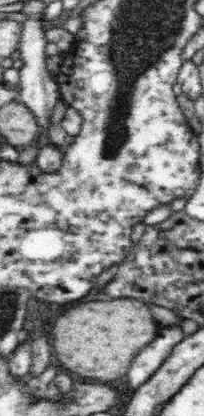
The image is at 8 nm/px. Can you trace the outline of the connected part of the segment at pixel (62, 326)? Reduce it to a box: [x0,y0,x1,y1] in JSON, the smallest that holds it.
[52,299,158,381]

